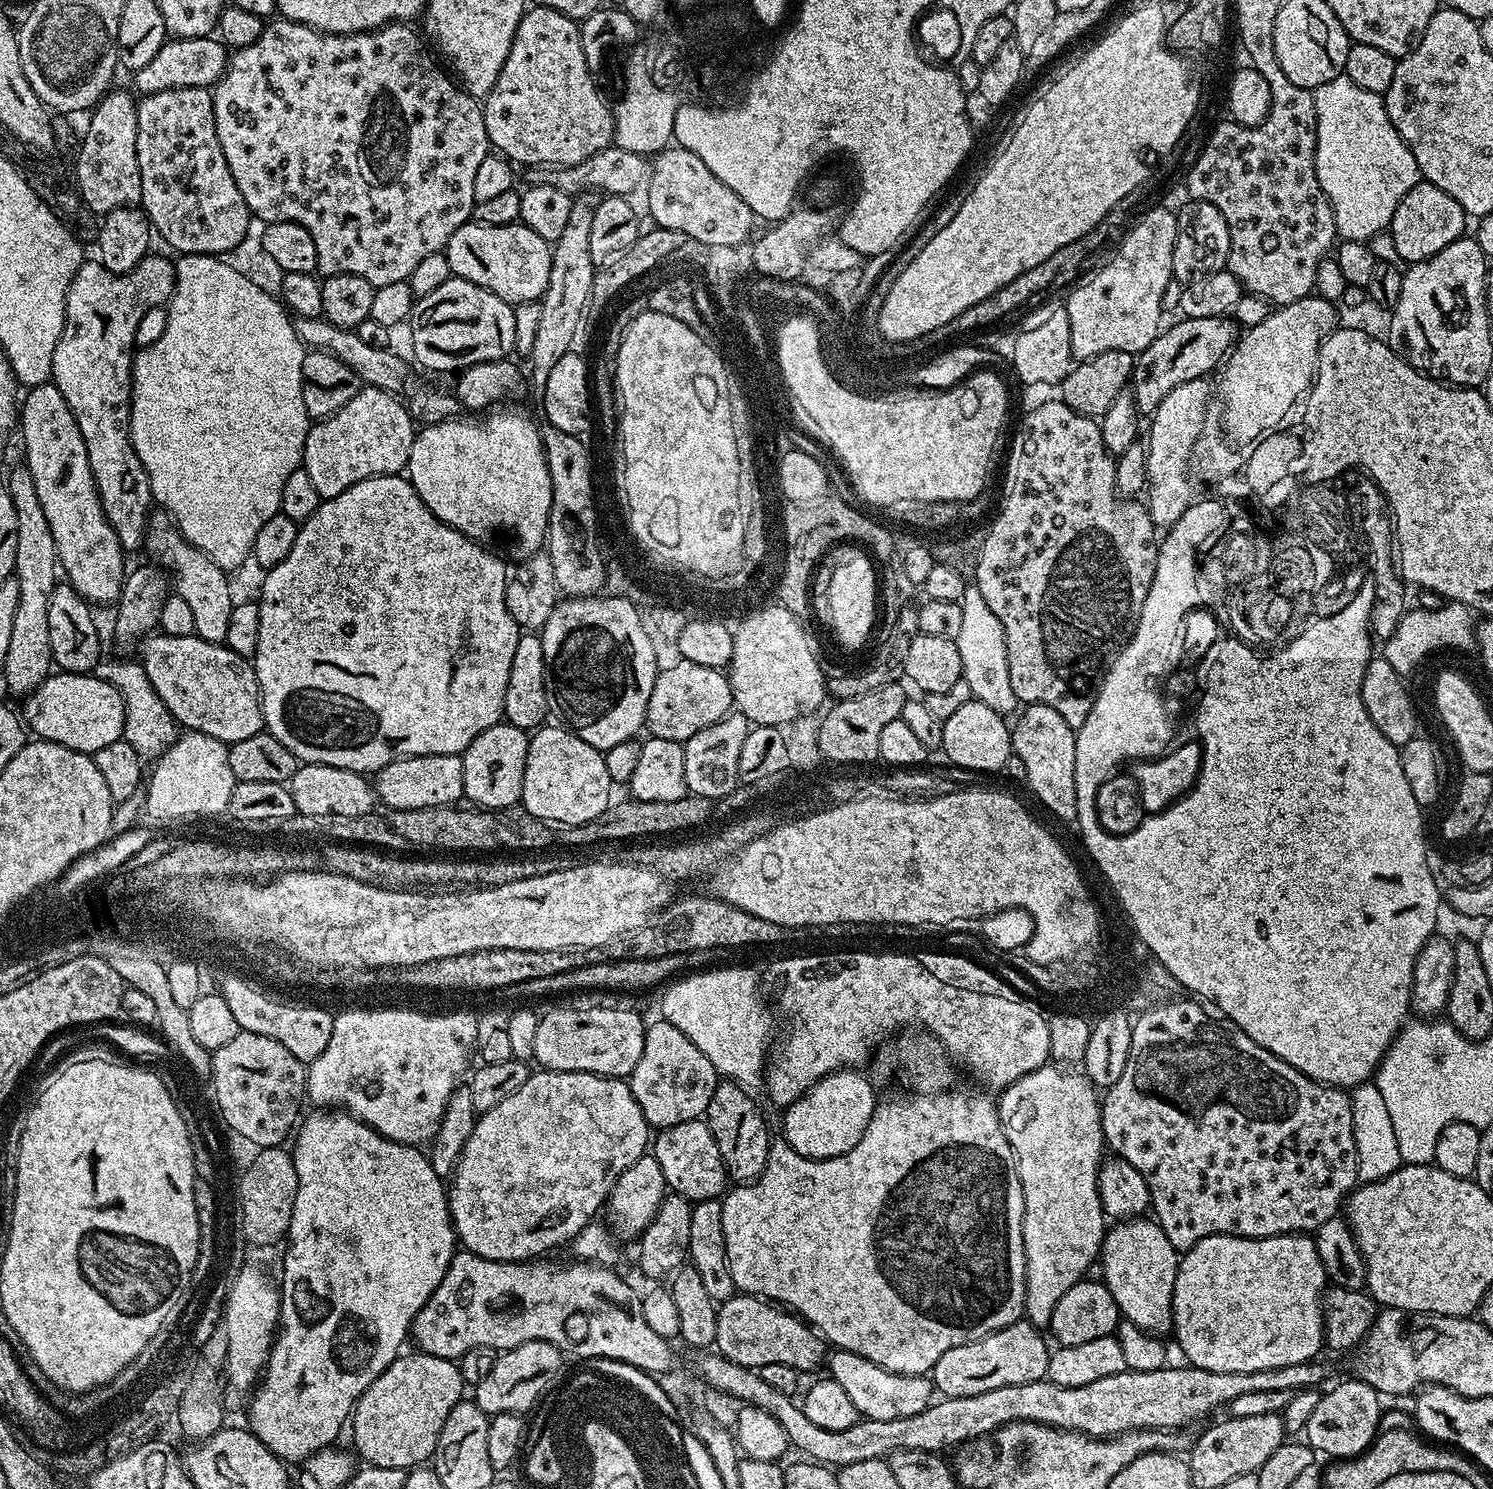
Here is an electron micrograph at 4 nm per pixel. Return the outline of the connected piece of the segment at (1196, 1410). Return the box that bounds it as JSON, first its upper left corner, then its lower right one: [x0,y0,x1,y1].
[696,1350,1285,1470]

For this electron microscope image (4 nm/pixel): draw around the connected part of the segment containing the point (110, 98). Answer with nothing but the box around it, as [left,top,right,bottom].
[75,90,142,214]

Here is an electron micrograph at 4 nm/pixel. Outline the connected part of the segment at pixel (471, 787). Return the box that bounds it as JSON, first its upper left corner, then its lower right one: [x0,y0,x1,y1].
[464,722,529,809]

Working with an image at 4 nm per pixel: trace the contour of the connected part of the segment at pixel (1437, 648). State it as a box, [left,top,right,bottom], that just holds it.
[1382,602,1476,674]

